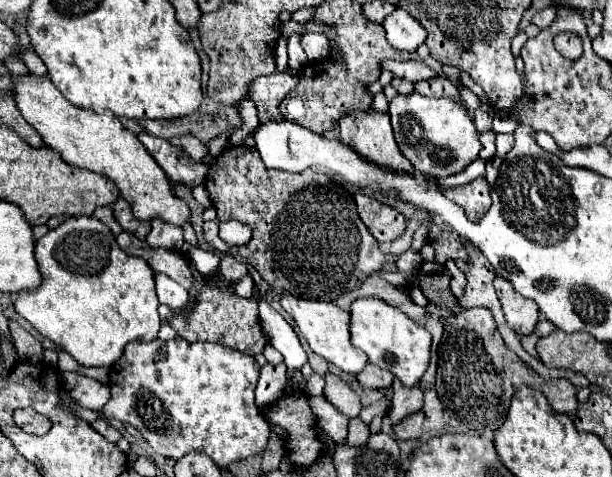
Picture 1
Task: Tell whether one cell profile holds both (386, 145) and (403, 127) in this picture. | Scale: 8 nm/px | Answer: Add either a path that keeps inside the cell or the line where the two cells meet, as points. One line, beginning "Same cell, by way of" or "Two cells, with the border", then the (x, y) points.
Two cells, with the border (388, 113), (394, 138), (402, 154), (414, 166), (415, 173)

